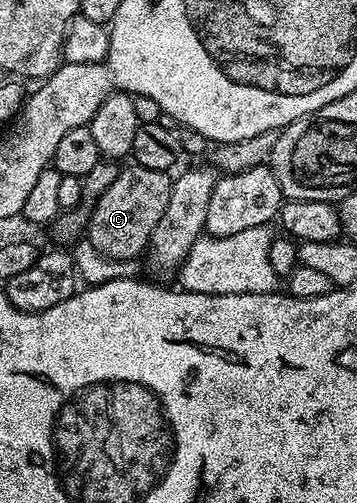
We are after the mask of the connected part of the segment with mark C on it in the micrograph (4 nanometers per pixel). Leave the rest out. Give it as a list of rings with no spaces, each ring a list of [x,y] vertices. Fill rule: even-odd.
[[[135,165],[125,166],[118,181],[98,197],[92,215],[88,218],[86,238],[100,255],[111,259],[131,261],[145,254],[148,242],[154,233],[154,225],[162,221],[166,204],[170,201],[173,176],[166,171],[146,169]]]

